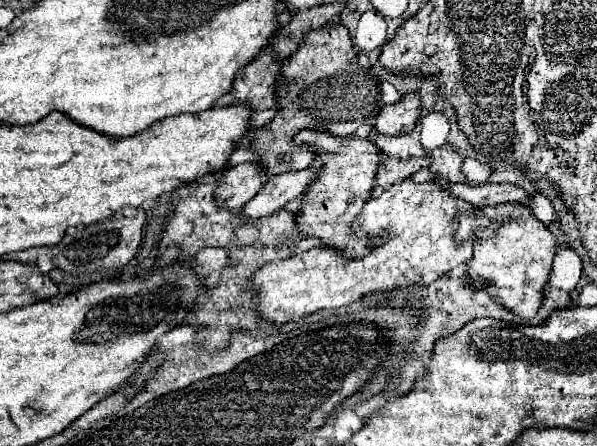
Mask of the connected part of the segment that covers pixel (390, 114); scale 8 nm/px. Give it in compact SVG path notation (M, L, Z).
M405 95L399 103L381 107L373 129L381 135L405 135L417 125L415 115L419 115L419 99L415 99L415 95Z

